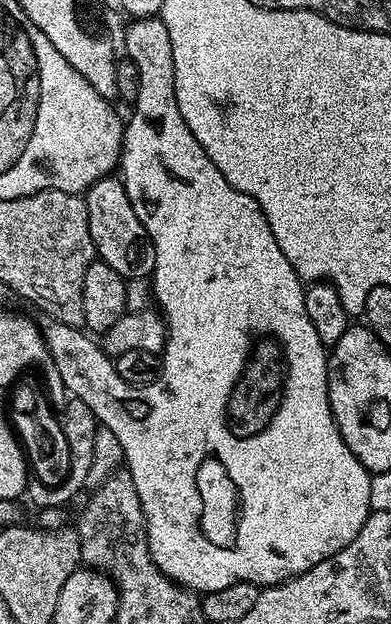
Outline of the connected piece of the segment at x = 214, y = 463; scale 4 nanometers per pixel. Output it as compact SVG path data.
M142 16L130 24L133 25L125 32L124 55L135 62L139 70L139 98L135 98L131 105L130 112L133 113L129 120L127 116L123 128L119 175L125 183L127 198L131 198L131 206L135 206L139 222L143 222L155 246L152 299L165 322L165 351L160 353L161 373L150 384L138 386L123 382L117 373L116 363L92 335L86 334L81 328L52 320L47 315L42 315L39 320L41 337L55 362L55 370L59 370L59 378L63 378L66 393L74 400L87 402L87 406L91 406L97 415L98 425L111 430L111 434L119 438L119 446L123 446L125 455L124 467L129 469L131 478L135 478L135 490L139 490L151 558L162 574L198 594L223 590L239 582L258 586L281 584L311 570L311 566L319 566L319 562L343 550L343 546L347 546L347 542L359 534L371 511L368 500L371 474L361 465L359 458L351 454L333 417L327 386L327 345L319 342L319 334L315 326L311 326L311 318L307 318L303 281L295 274L291 262L287 262L283 250L279 250L279 242L275 242L275 234L271 234L271 226L267 226L267 218L261 213L259 202L243 194L243 190L235 190L235 186L223 178L219 166L211 162L180 113L176 101L175 61L167 26L157 16Z

